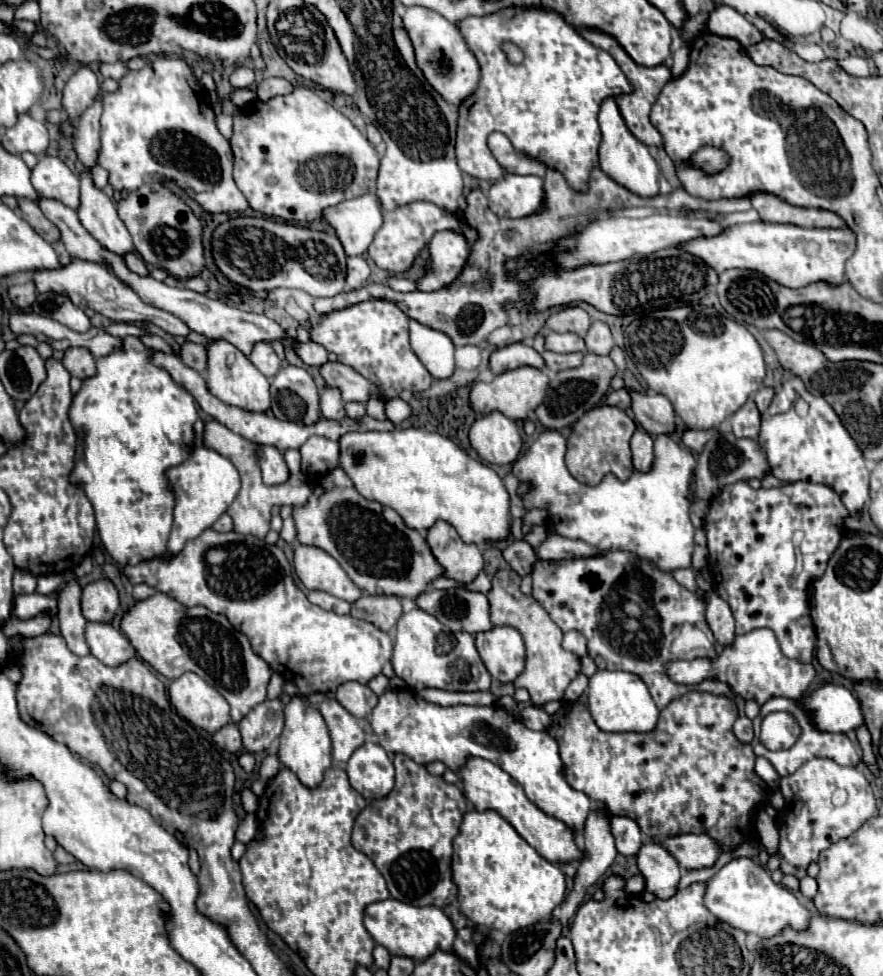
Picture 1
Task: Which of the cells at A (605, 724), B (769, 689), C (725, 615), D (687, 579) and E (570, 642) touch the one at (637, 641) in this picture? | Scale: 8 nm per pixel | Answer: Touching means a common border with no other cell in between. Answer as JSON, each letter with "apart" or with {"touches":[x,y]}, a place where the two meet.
{"A":{"touches":[640,679]},"B":{"touches":[703,679]},"C":{"touches":[708,624]},"D":{"touches":[681,585]},"E":{"touches":[582,635]}}

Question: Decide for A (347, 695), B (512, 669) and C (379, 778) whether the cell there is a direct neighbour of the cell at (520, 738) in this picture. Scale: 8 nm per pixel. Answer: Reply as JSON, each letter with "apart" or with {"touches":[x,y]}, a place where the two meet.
{"A":{"touches":[374,707]},"B":"apart","C":{"touches":[384,748]}}

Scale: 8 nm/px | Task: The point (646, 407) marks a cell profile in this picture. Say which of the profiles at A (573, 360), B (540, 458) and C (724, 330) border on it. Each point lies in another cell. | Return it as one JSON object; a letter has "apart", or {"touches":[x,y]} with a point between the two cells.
{"A":"apart","B":{"touches":[663,433]},"C":{"touches":[670,403]}}

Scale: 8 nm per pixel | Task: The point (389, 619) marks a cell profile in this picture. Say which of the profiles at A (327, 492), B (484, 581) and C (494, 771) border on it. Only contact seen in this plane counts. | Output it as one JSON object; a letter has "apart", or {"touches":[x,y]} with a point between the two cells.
{"A":{"touches":[385,594]},"B":"apart","C":"apart"}

